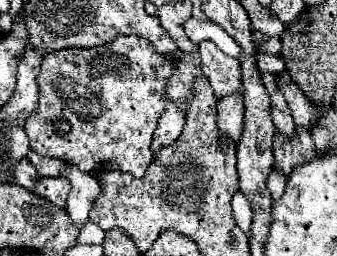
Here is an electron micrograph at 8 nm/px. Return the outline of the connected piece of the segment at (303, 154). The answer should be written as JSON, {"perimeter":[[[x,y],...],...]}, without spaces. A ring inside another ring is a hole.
{"perimeter":[[[295,129],[291,137],[275,135],[273,141],[273,155],[275,155],[275,167],[281,169],[285,175],[293,171],[293,167],[311,161],[315,153],[315,145],[311,139],[309,129]]]}

